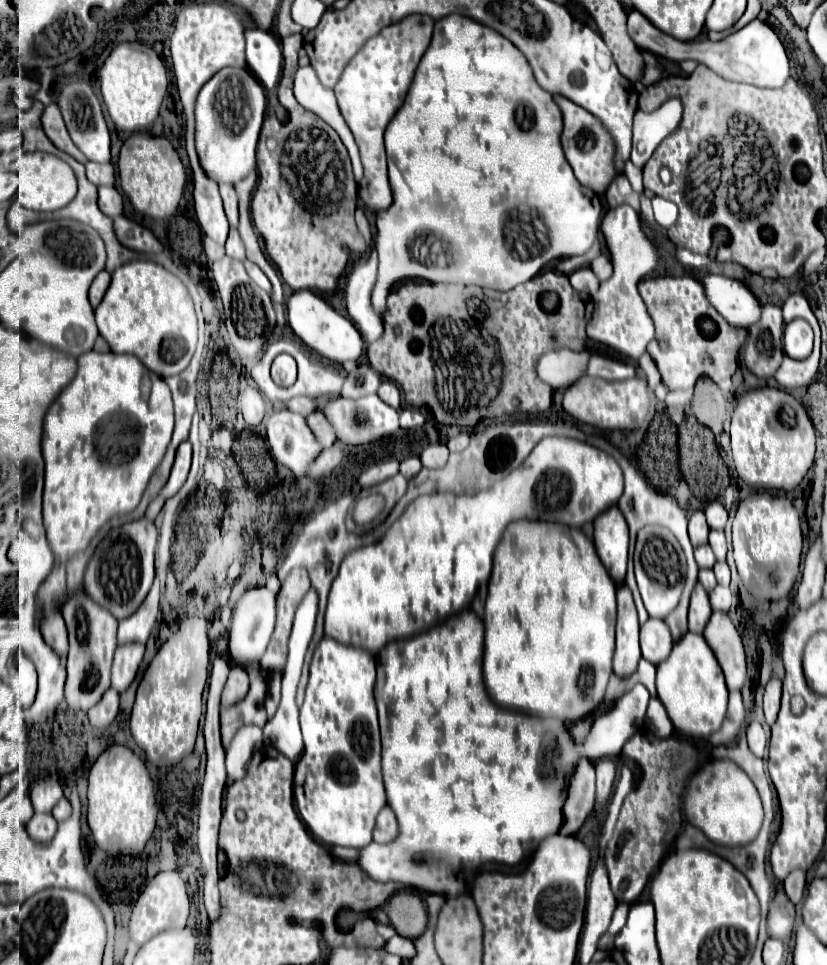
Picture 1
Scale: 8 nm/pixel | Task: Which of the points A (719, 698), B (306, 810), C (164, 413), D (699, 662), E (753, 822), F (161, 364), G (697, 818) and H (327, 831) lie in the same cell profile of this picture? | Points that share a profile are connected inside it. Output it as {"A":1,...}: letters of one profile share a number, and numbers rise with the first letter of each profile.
{"A":1,"B":2,"C":3,"D":1,"E":4,"F":5,"G":4,"H":2}

